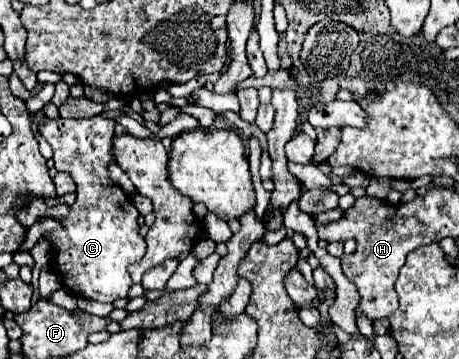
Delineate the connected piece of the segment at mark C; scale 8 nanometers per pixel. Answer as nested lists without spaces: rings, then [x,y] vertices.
[[[96,115],[90,119],[44,119],[38,125],[40,135],[54,149],[56,171],[64,171],[76,183],[76,201],[70,213],[58,219],[62,229],[44,233],[52,243],[52,269],[60,283],[86,299],[112,303],[126,297],[132,287],[128,265],[136,263],[146,253],[146,241],[138,235],[138,211],[130,197],[108,177],[112,159],[114,121]]]

